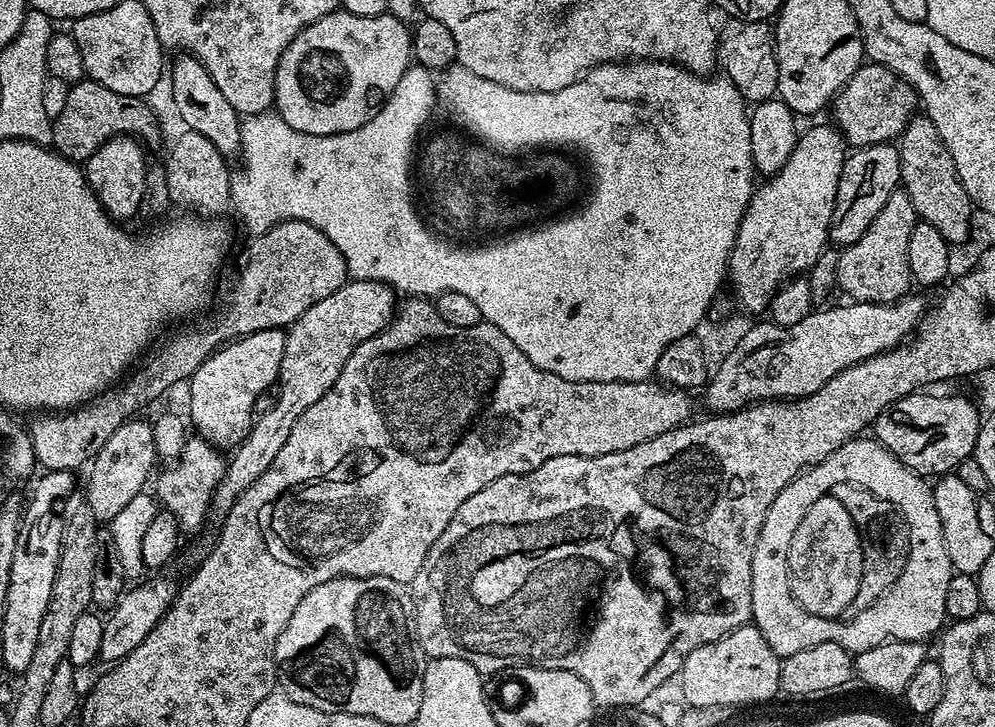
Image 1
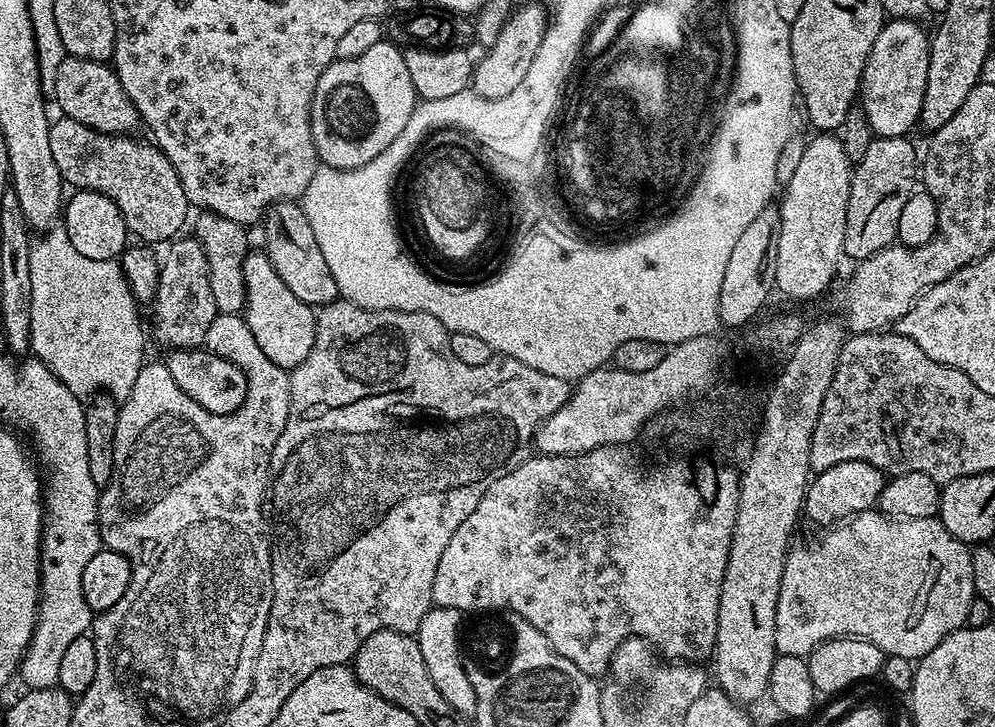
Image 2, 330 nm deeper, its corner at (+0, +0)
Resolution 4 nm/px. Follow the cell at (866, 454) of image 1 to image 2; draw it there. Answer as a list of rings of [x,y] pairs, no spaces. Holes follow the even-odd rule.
[[[869,510],[859,512],[857,516],[851,517],[850,522],[837,527],[835,530],[825,532],[828,533],[825,534],[824,541],[817,548],[793,547],[784,563],[782,586],[778,590],[778,606],[774,618],[774,642],[779,655],[803,656],[806,658],[816,649],[816,645],[822,644],[826,640],[851,638],[865,640],[874,646],[878,646],[878,650],[882,650],[885,657],[897,656],[916,662],[919,661],[921,656],[930,654],[930,650],[934,650],[934,646],[938,646],[938,642],[942,642],[942,638],[946,638],[950,633],[956,632],[959,628],[967,625],[970,602],[977,599],[972,554],[969,545],[963,544],[958,538],[954,538],[954,534],[950,534],[950,530],[946,530],[946,526],[942,526],[939,518],[893,520],[891,516],[886,516],[879,510]]]

